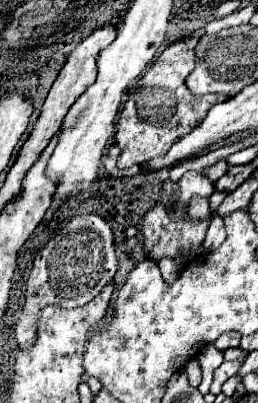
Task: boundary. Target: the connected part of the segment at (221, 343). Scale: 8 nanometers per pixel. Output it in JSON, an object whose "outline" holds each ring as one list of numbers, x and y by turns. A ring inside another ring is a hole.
{"outline":[[225,332,225,334,219,336,213,344,215,344,217,350,227,350,227,348,239,346,239,340,241,340,241,334,237,334,237,332]]}

